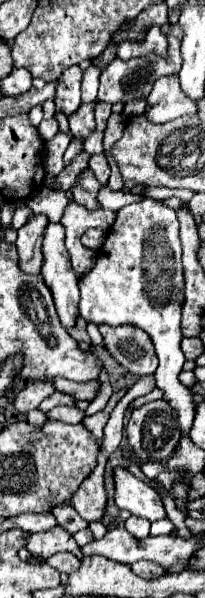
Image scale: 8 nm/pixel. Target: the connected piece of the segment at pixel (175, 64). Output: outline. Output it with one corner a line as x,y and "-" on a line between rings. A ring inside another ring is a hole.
170,26
166,32
166,40
172,40
168,44
166,56
150,54
150,56
140,56
140,58
130,58
130,60
120,60
114,58
112,64
108,64
102,74
100,74
100,90
98,90
98,100
108,102
108,104
126,104
128,100
138,100
146,98
154,86
154,82
162,76
172,76
180,72
182,66
182,56
180,56
180,42
184,38
184,32
178,26

